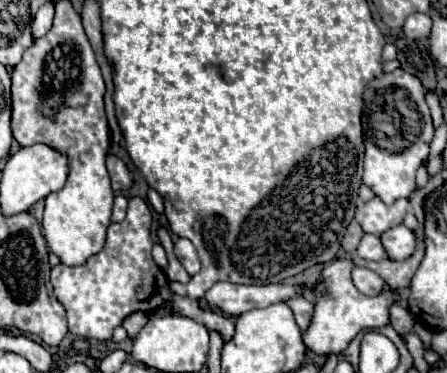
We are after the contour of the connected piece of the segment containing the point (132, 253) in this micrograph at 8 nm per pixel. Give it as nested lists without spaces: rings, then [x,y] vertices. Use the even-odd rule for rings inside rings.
[[[130,198],[128,202],[128,214],[122,222],[110,224],[106,244],[102,252],[88,258],[84,266],[54,266],[50,282],[54,286],[56,298],[62,302],[68,318],[68,330],[72,334],[94,338],[94,340],[110,340],[112,330],[124,322],[124,318],[132,312],[154,312],[160,306],[176,308],[182,316],[188,316],[206,328],[218,330],[224,340],[232,338],[234,322],[212,310],[202,310],[196,300],[180,298],[168,290],[168,284],[162,280],[160,268],[152,260],[152,236],[150,236],[150,208],[142,198]],[[140,302],[148,302],[140,306]]]

